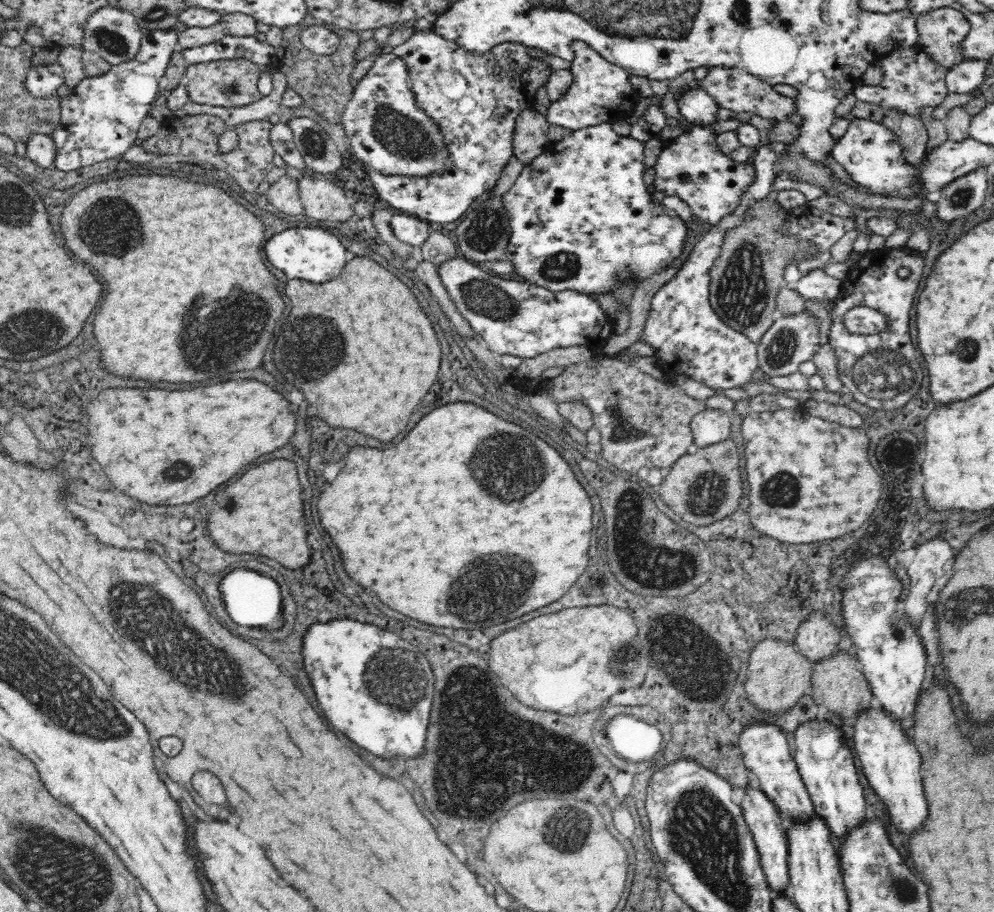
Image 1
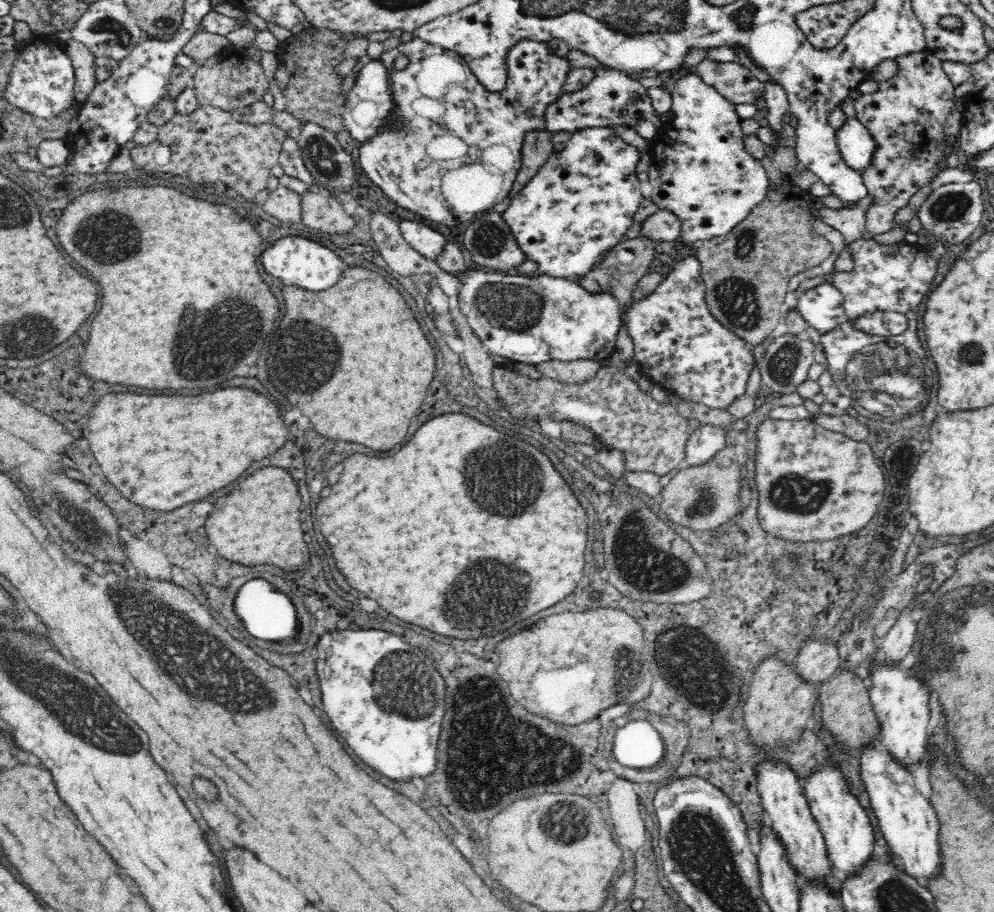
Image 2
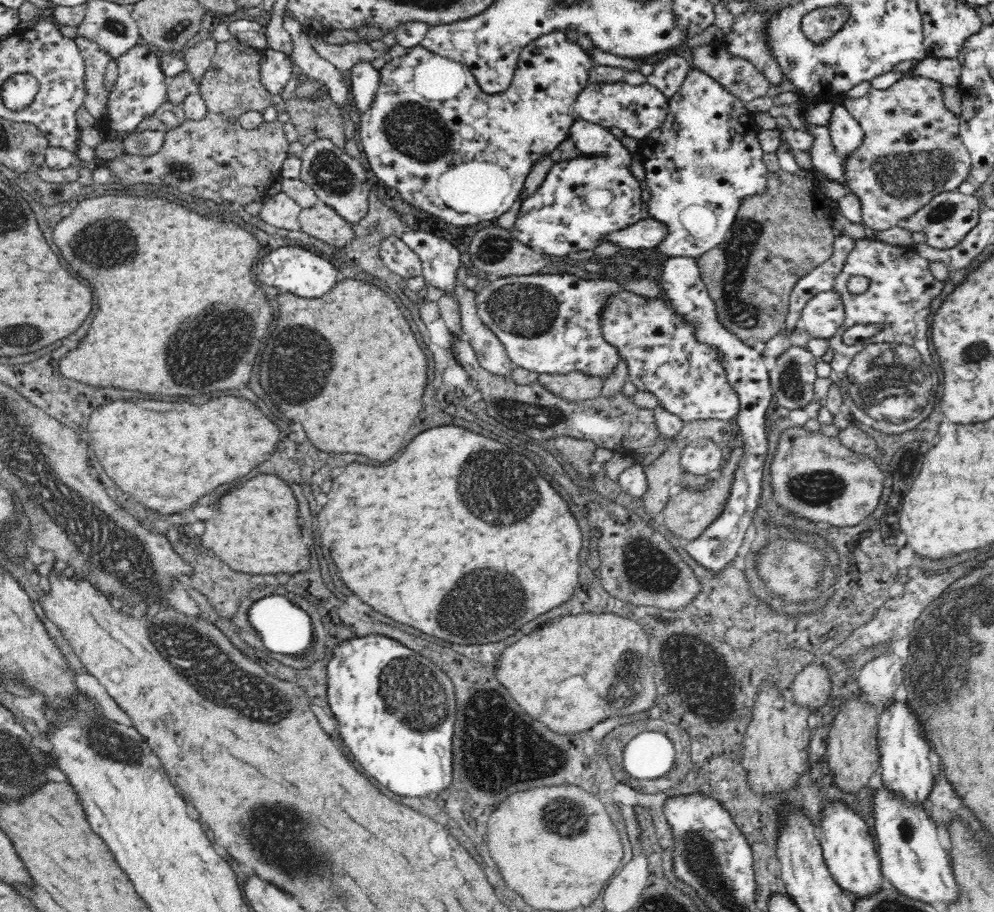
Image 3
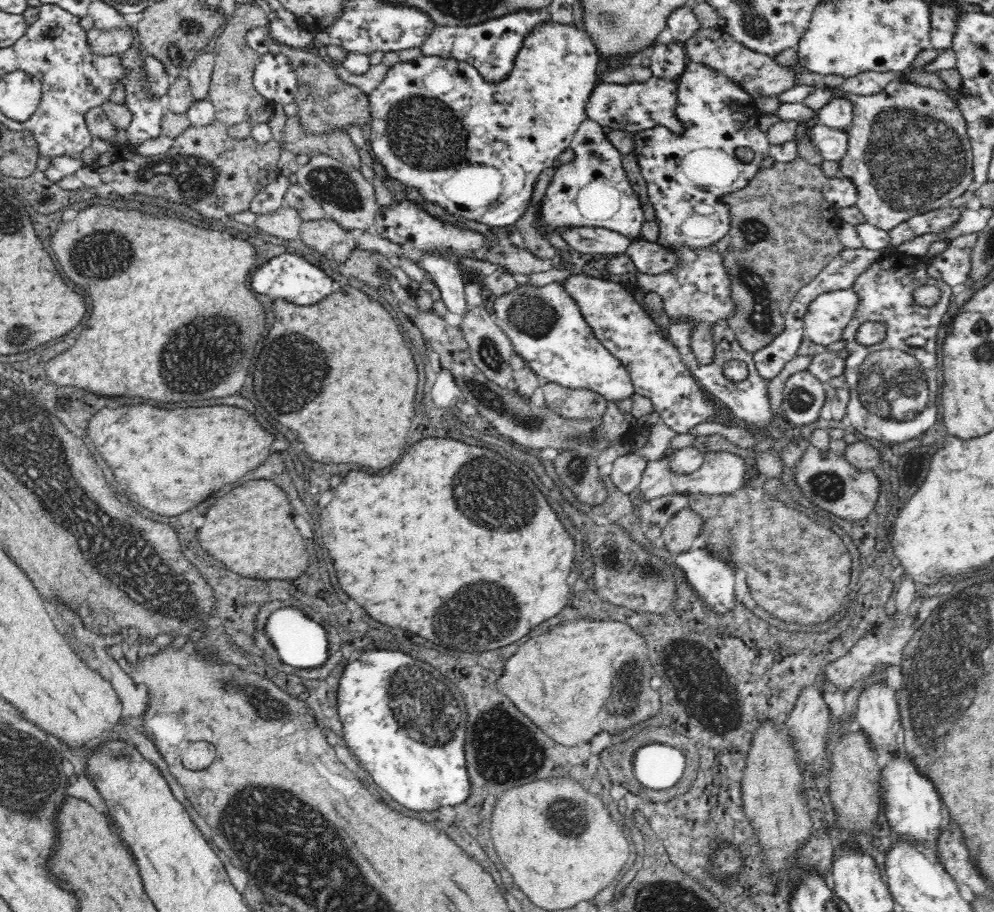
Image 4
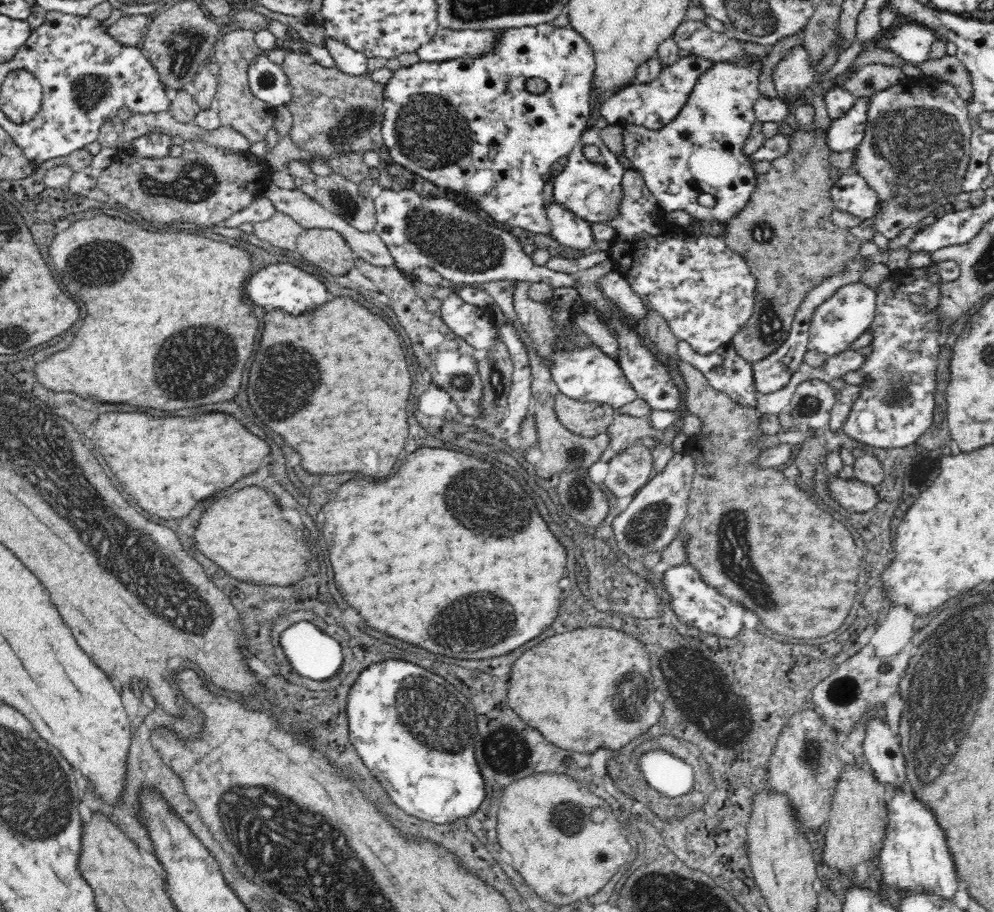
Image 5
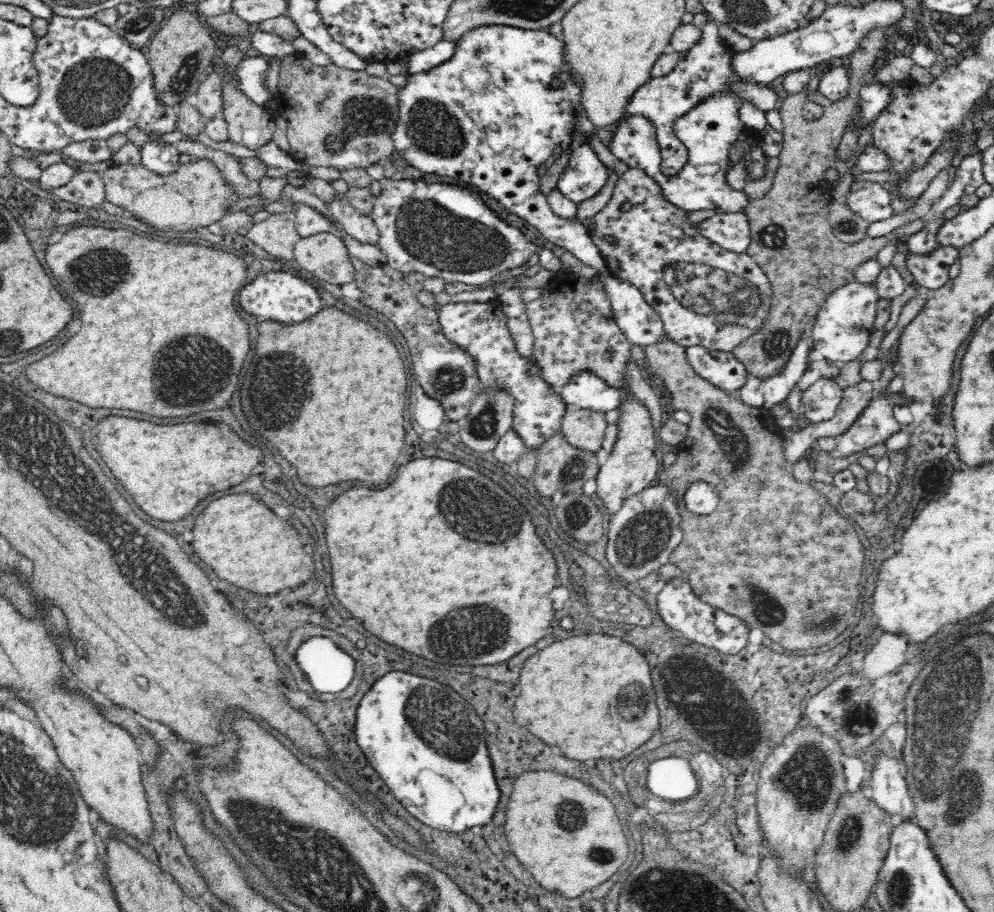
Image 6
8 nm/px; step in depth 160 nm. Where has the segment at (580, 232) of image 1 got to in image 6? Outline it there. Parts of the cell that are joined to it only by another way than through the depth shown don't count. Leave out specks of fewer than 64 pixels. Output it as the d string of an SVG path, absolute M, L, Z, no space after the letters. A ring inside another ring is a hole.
M588 142L570 151L569 163L557 182L557 189L579 204L592 198L608 180L608 169L600 162Z

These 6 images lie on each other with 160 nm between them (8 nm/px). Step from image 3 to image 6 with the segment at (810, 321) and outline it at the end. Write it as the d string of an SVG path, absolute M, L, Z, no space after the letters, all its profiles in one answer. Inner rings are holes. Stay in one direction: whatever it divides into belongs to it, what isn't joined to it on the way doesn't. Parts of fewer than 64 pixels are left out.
M854 280L848 286L842 286L840 290L832 292L828 296L828 302L824 302L819 308L815 322L810 328L812 348L819 350L825 360L840 365L859 358L875 333L874 319L878 301L874 286L867 286Z

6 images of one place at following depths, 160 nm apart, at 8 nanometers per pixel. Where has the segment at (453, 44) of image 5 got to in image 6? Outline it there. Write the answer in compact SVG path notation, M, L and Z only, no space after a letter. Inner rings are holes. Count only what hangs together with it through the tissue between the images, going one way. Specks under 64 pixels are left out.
M442 39L438 44L430 48L411 53L406 65L408 66L407 75L428 72L436 66L447 62L455 53L456 42L450 42Z

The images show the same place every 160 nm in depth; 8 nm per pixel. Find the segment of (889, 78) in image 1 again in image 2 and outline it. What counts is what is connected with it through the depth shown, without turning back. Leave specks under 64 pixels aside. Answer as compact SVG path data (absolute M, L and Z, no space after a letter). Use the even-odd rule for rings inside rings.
M926 50L897 59L895 60L898 63L896 76L879 82L879 89L876 92L862 93L854 100L856 118L868 127L872 139L876 141L876 150L872 154L870 166L858 170L866 185L867 193L872 198L872 202L864 212L865 230L874 234L888 232L894 226L896 212L906 206L916 192L925 186L930 186L941 172L950 168L947 158L955 153L958 143L958 135L948 136L944 126L948 122L948 115L952 114L952 106L956 99L955 86L944 72L941 61Z

